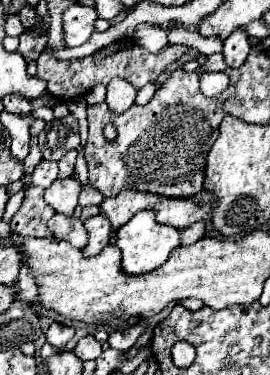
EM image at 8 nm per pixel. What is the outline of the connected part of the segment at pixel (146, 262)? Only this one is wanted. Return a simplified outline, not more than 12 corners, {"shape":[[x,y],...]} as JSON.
{"shape":[[142,210],[118,230],[124,274],[148,274],[180,244],[180,230]]}

